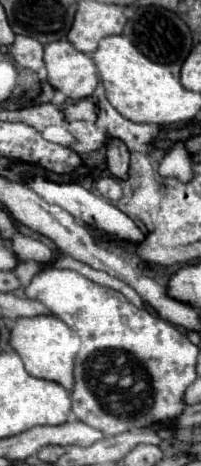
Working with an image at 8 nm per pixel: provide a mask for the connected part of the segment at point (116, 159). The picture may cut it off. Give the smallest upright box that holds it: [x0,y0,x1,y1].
[106,139,130,179]

